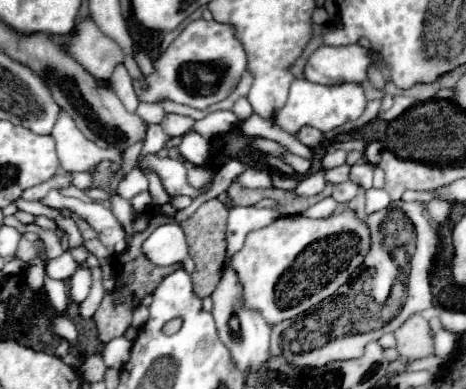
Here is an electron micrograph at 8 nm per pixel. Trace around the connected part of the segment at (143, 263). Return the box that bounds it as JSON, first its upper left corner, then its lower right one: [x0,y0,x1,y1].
[95,211,183,343]

